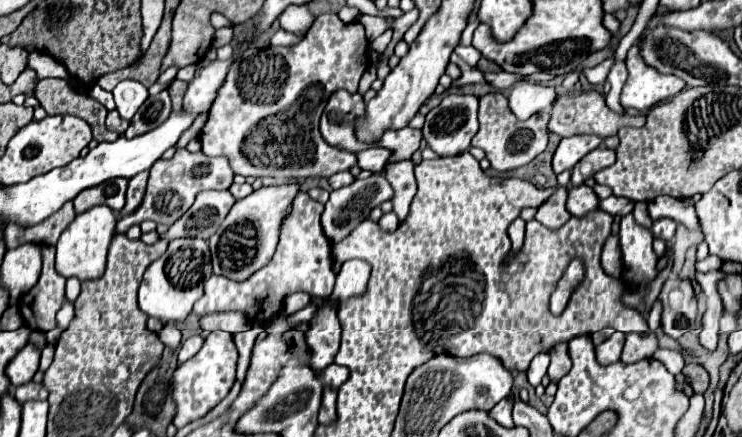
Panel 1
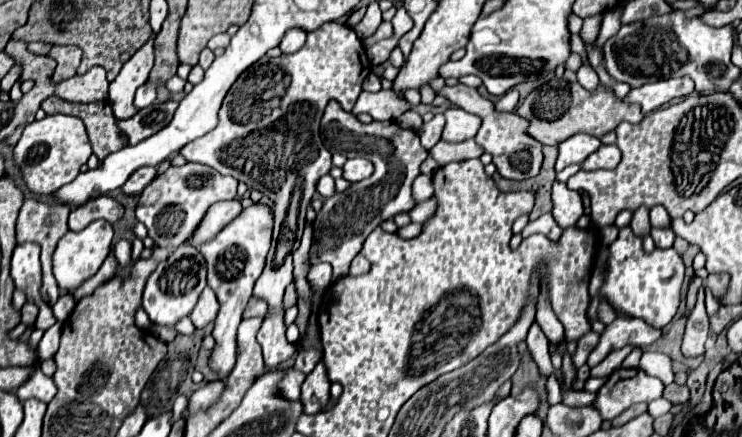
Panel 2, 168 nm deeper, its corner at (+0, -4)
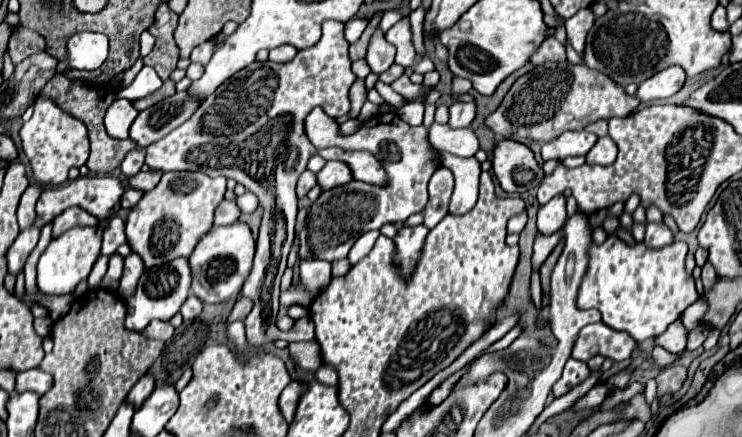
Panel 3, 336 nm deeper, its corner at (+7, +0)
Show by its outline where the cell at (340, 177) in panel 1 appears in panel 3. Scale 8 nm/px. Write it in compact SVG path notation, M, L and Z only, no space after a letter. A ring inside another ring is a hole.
M310 170L302 172L302 176L298 178L298 184L296 184L298 198L306 196L306 194L308 194L308 192L310 192L314 186L316 186L316 174L314 174L314 172L310 172Z

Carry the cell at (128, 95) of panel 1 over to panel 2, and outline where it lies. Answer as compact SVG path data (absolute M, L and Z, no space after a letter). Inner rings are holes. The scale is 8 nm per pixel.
M145 82L141 88L137 88L137 94L135 94L135 108L145 108L145 106L151 106L157 98L157 92L155 92L155 82Z

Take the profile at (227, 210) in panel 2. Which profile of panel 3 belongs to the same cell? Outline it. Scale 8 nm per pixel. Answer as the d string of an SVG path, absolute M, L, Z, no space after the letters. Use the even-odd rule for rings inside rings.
M222 200L220 206L216 208L216 226L228 226L234 224L240 218L240 208L236 204L236 200Z

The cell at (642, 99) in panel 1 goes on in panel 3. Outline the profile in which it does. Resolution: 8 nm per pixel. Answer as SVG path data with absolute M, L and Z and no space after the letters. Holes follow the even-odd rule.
M670 66L658 74L654 74L652 78L644 80L636 92L636 96L642 102L648 100L656 100L656 98L670 98L672 94L676 94L682 86L684 86L686 74L680 66Z

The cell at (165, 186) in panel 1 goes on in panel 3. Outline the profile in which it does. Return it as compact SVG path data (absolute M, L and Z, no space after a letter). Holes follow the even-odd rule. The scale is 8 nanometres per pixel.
M168 172L162 174L158 186L142 196L130 210L126 220L126 240L136 252L144 268L162 266L178 256L188 258L198 240L210 232L214 224L214 210L226 192L226 178L210 178L204 172Z

